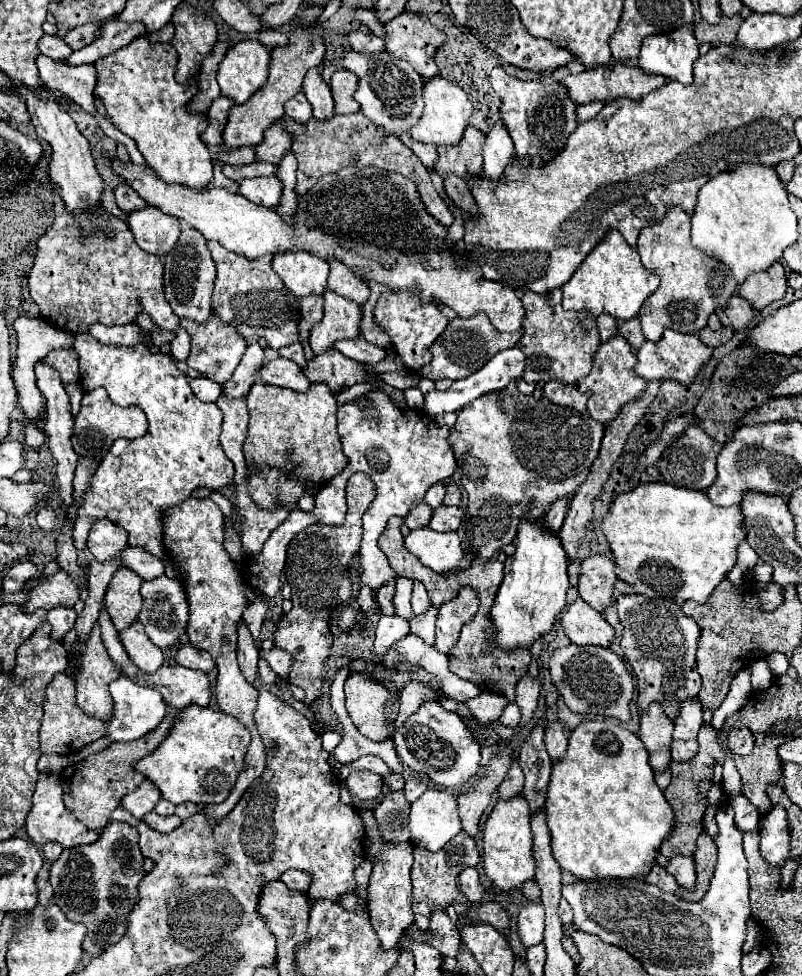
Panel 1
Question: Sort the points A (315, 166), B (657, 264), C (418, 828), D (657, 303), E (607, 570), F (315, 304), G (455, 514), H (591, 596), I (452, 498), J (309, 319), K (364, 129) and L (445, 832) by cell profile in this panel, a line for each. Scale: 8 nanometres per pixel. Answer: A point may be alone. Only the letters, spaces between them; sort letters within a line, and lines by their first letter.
A K
B D
C L
E H
F J
G
I

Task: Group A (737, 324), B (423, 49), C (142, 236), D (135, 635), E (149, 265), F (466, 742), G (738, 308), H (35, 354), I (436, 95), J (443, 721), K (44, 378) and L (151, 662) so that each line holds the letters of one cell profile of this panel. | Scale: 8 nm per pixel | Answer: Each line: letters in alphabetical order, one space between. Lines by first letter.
A G
B
C
D L
E
F J
H
I
K

